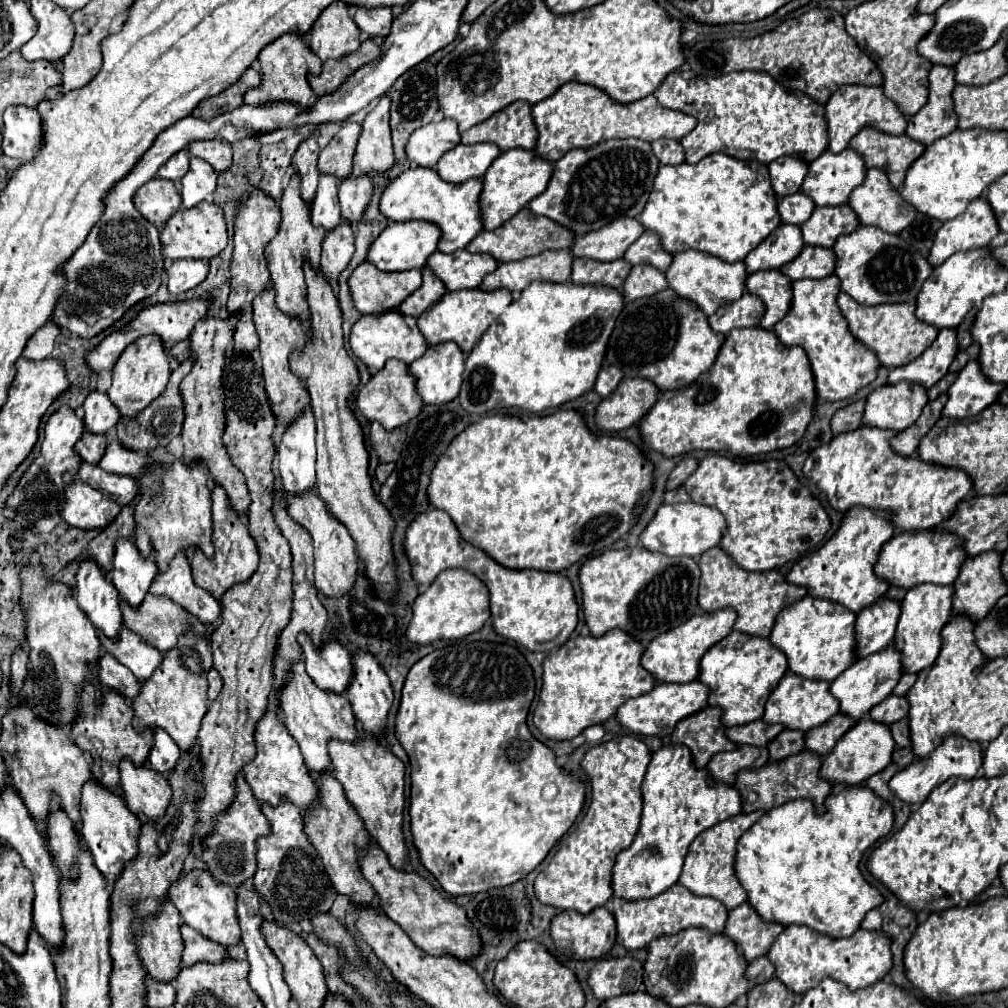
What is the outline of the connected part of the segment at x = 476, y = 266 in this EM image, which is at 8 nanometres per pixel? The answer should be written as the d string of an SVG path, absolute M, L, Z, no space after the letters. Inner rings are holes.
M457 250L453 254L431 254L427 266L445 282L447 290L453 292L463 288L477 288L483 276L497 268L497 262L487 254L481 256L467 250Z

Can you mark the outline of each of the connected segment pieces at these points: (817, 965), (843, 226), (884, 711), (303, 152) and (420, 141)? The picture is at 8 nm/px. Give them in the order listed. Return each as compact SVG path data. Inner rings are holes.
M787 926L777 942L769 950L769 960L777 968L777 978L793 990L803 994L815 988L823 978L833 978L847 984L851 990L867 988L889 974L893 966L891 938L881 930L857 930L851 938L827 938L827 934L815 934L807 926Z
M849 204L819 206L813 216L801 226L807 246L831 248L841 234L849 234L859 226L857 214Z
M887 696L883 702L879 702L879 706L873 706L869 716L875 722L883 722L883 724L893 724L897 720L901 720L907 714L909 706L907 706L907 698L905 696Z
M317 132L311 134L295 152L293 156L293 170L301 178L301 198L311 206L311 198L315 198L315 186L319 182L319 170L317 170Z
M443 118L441 122L431 122L419 130L415 130L407 144L407 158L413 164L433 168L439 158L453 150L461 142L461 134L457 122L451 118Z

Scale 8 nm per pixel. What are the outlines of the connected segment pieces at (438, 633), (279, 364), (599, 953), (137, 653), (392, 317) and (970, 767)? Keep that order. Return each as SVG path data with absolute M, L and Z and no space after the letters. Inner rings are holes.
M443 570L439 578L423 592L413 604L413 620L407 628L407 638L415 644L431 644L435 640L453 640L469 636L483 628L489 620L489 594L487 586L469 570Z
M269 286L269 290L261 292L255 302L253 302L253 316L255 316L255 328L261 340L259 352L261 352L261 372L265 376L265 390L271 402L271 410L275 414L277 420L283 422L283 426L287 426L287 422L293 422L299 416L299 410L303 410L303 406L309 406L309 394L303 386L303 382L291 372L289 368L289 356L295 350L303 350L305 342L307 342L307 334L303 330L303 324L293 318L283 314L277 306L275 306L275 290Z
M605 906L595 908L589 914L581 914L577 910L559 912L551 922L551 938L563 954L573 956L575 960L603 958L615 944L615 916Z
M123 628L123 632L119 634L119 640L115 642L105 638L101 632L99 632L99 640L103 648L109 654L113 654L119 662L123 662L139 680L147 680L161 666L163 654L127 628Z
M397 310L373 314L373 316L371 314L361 316L353 324L349 346L357 358L361 358L369 368L377 368L377 370L381 370L389 358L397 358L411 364L429 348L427 342L423 342L423 334L419 334L417 320L413 316L403 316Z
M951 736L947 738L941 746L937 746L927 758L919 758L915 764L909 764L907 768L899 770L889 786L891 790L905 802L909 804L923 804L925 798L931 794L931 790L935 786L939 786L941 782L945 782L951 776L961 776L961 778L975 778L979 774L979 766L983 764L983 750L981 744L977 742L967 742L965 738L959 736Z

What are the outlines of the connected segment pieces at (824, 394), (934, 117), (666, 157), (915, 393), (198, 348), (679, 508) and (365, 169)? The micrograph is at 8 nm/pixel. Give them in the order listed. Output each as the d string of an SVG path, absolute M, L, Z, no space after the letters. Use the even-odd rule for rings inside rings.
M835 274L823 280L793 282L791 310L773 328L785 346L805 348L815 374L817 398L831 402L849 398L859 388L871 384L877 378L877 370L881 366L877 354L871 348L857 342L857 338L851 334L847 326L847 320L843 320L843 314L835 302L839 292L839 278L835 278Z
M933 66L929 72L929 102L909 118L907 136L929 146L957 128L951 90L955 88L955 68Z
M659 138L653 142L653 154L661 160L661 164L671 164L677 166L681 162L685 162L685 152L679 140L667 140L667 138Z
M899 382L877 388L867 398L863 424L901 432L919 418L927 402L927 388L921 388L917 382Z
M205 318L199 320L189 342L195 356L193 370L181 382L181 396L185 402L185 422L181 440L185 444L185 462L203 462L209 468L209 474L215 484L225 488L229 496L229 508L237 512L237 516L247 516L247 506L251 504L251 496L245 486L243 474L231 462L225 444L223 444L223 430L225 430L225 412L223 412L223 366L227 360L227 352L233 350L233 330L237 318Z
M695 502L687 504L663 504L655 518L649 522L649 526L641 534L641 544L647 550L661 552L667 556L691 556L699 558L703 552L707 552L713 546L719 546L725 530L725 518L719 510L713 510L713 506L703 506Z
M383 96L365 118L357 154L353 158L353 176L381 174L395 164L389 130L389 104L389 96Z

